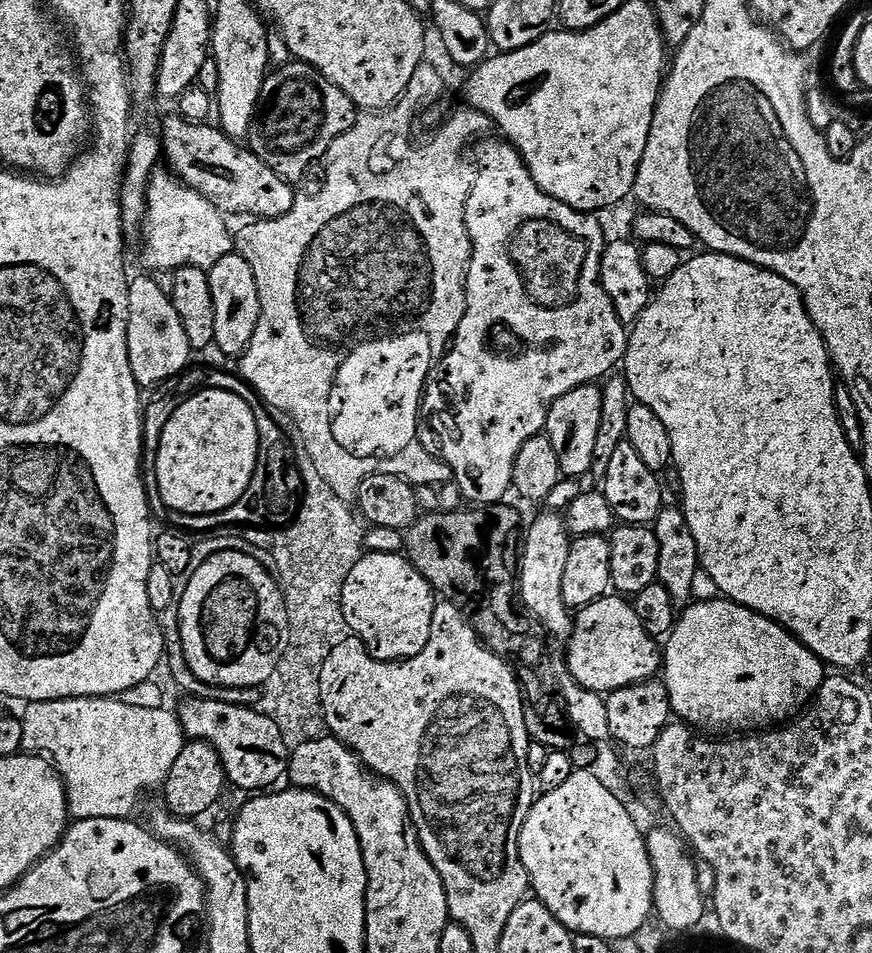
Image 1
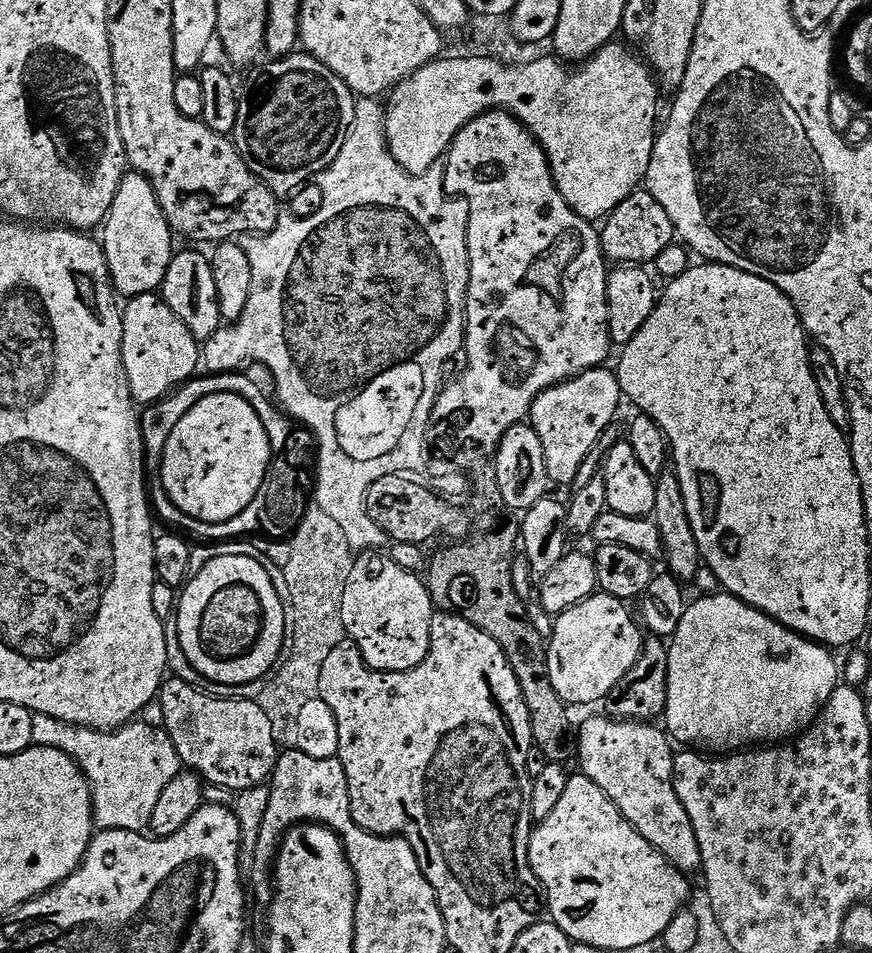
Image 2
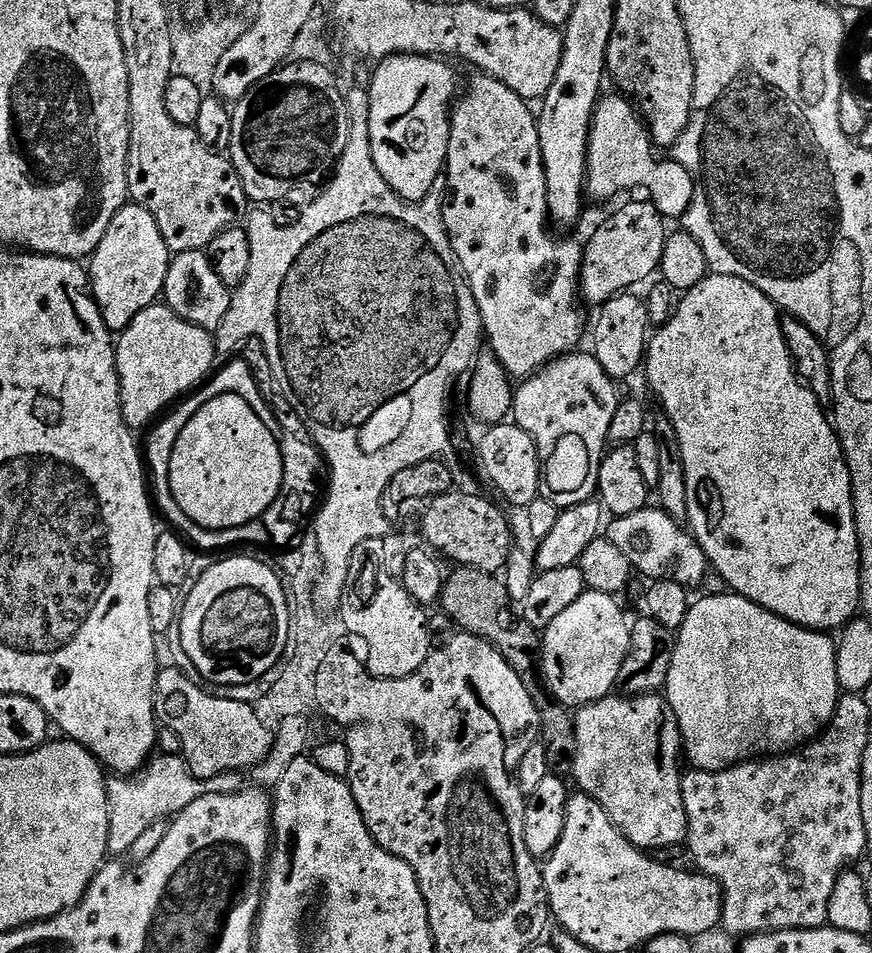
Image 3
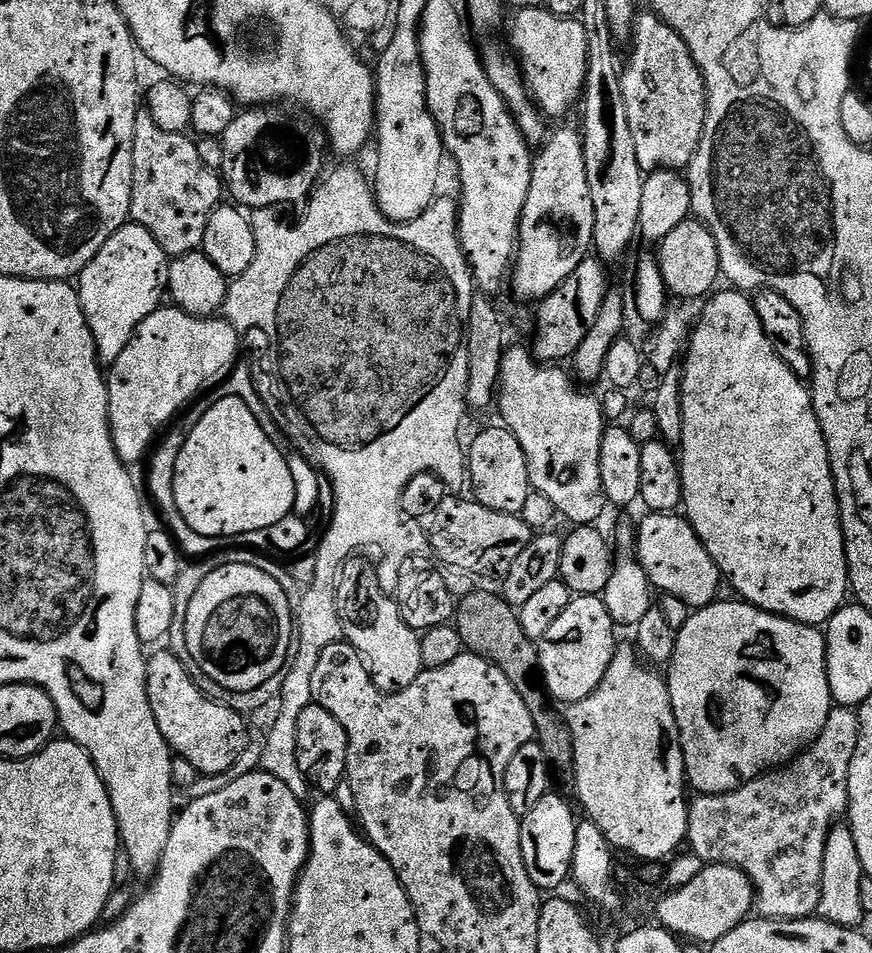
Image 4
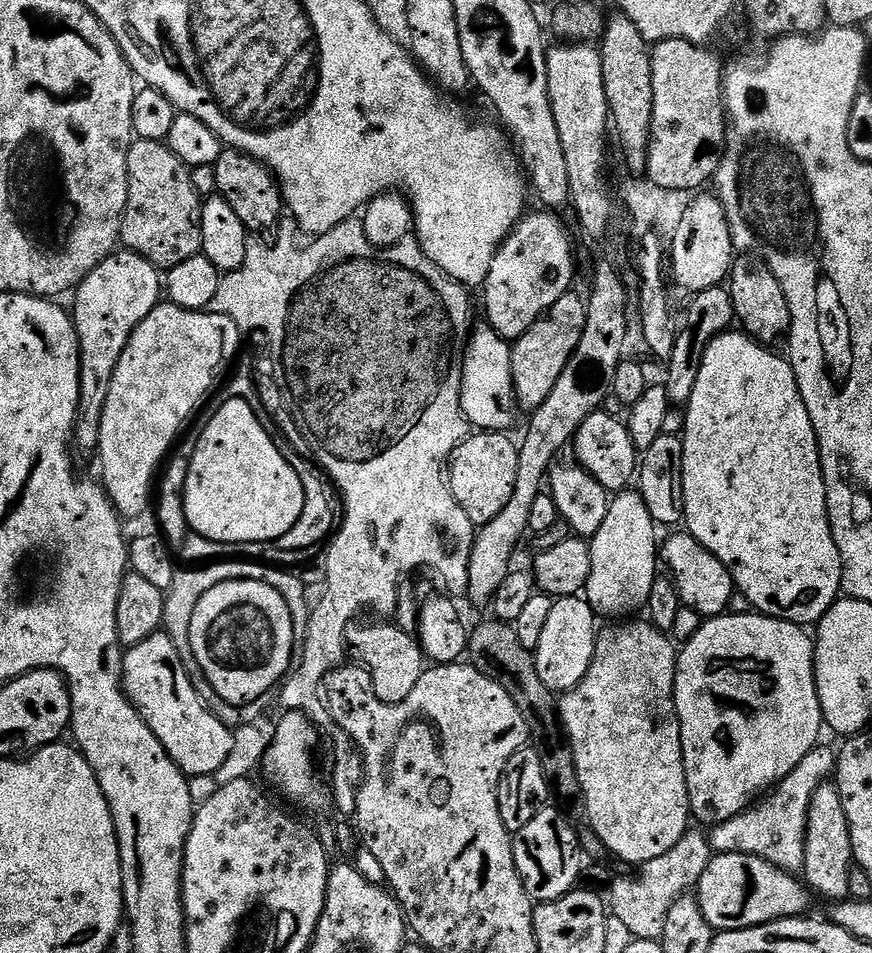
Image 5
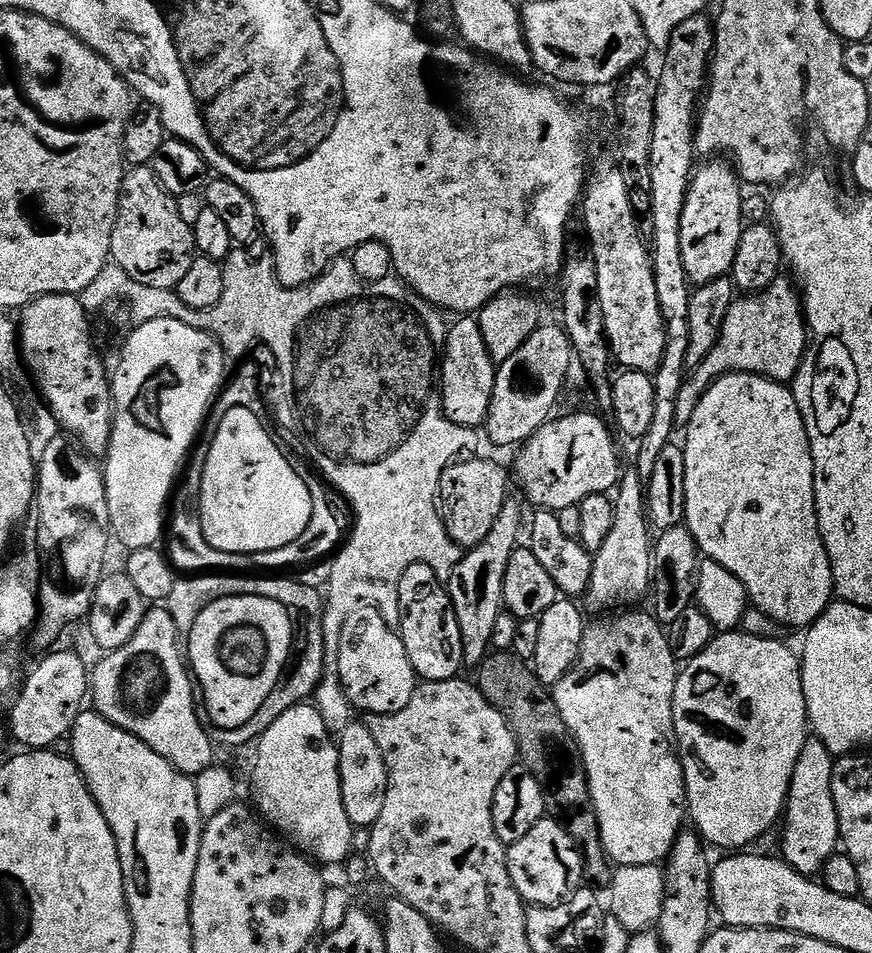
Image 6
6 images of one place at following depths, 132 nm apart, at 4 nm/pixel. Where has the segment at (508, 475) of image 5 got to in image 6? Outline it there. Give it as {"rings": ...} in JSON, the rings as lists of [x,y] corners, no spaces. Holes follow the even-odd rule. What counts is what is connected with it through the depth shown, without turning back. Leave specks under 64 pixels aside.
{"rings":[[[464,460],[453,462],[440,479],[439,503],[442,505],[444,527],[447,539],[461,544],[467,550],[478,546],[486,534],[490,534],[490,526],[498,522],[502,514],[502,506],[509,499],[508,476],[500,464],[492,460]]]}

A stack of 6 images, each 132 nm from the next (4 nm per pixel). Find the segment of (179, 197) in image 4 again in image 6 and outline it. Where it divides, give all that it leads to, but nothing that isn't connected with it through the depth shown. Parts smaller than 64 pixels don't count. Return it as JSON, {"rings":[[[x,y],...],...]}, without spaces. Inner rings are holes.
{"rings":[[[148,166],[125,171],[120,187],[120,209],[112,235],[111,263],[117,264],[135,282],[163,290],[178,287],[198,255],[192,224],[180,213],[180,204],[160,177]]]}

